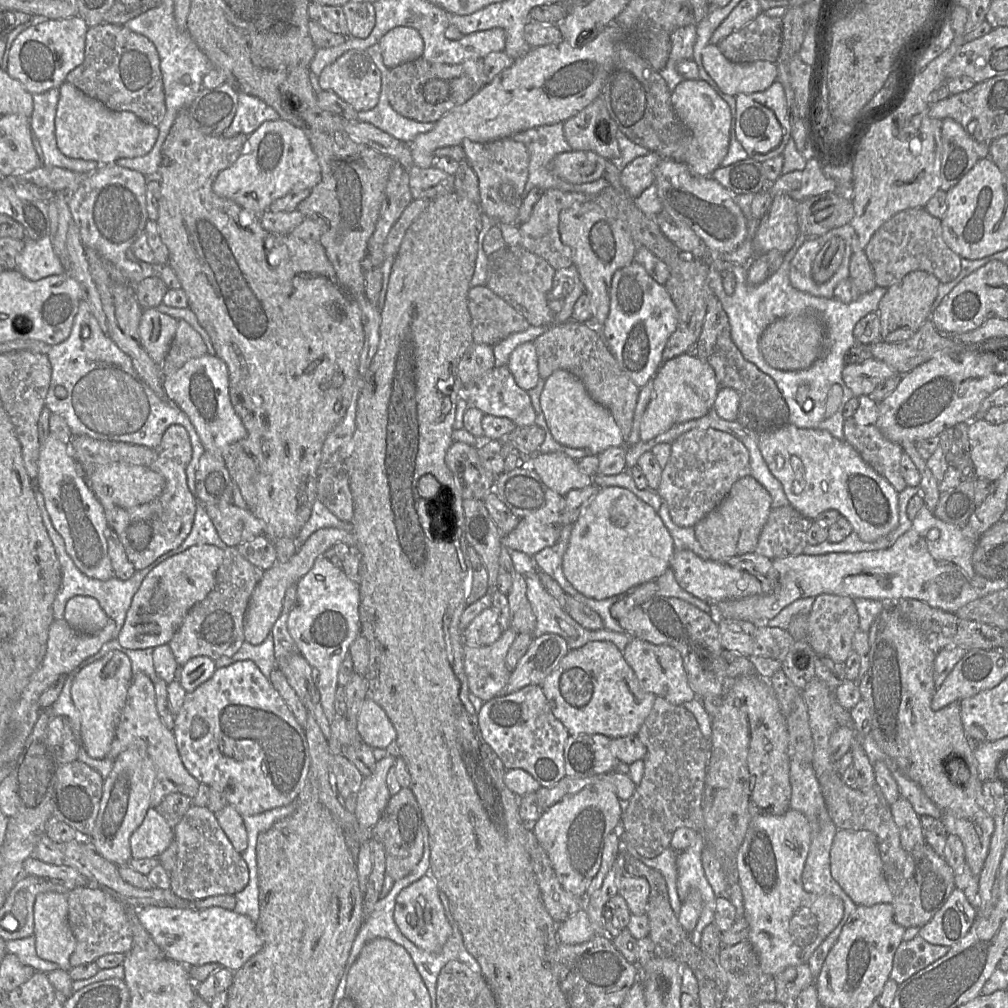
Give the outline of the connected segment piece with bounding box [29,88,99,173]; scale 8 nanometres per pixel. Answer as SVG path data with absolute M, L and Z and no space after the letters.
M59 89L33 94L33 112L30 128L39 140L43 159L41 165L60 167L78 173L91 173L99 163L65 156L57 147L55 136L55 116L59 101Z

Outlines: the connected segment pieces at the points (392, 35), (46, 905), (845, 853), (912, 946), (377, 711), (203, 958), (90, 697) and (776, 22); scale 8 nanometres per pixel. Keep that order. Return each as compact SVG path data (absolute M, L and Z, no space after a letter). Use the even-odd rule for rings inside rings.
M406 26L389 30L380 38L378 45L388 68L421 58L424 48L420 33Z
M53 891L39 893L33 912L37 955L58 964L61 970L69 971L69 958L76 940L68 924L67 894Z
M838 830L830 850L833 879L857 906L873 906L893 901L892 892L883 872L877 836L866 830Z
M920 936L902 941L894 957L889 979L898 984L945 956L950 947L928 943Z
M370 697L365 698L359 711L357 731L371 748L391 750L396 740L396 731L385 711Z
M148 906L138 909L137 918L165 956L186 967L217 963L236 972L262 948L255 923L245 915L221 907L195 909Z
M111 650L81 669L73 680L71 697L81 716L81 740L91 758L102 759L108 755L132 681L131 669L131 661L125 653Z
M763 11L746 26L722 39L718 47L735 63L776 63L782 46L782 29L782 18L770 17Z

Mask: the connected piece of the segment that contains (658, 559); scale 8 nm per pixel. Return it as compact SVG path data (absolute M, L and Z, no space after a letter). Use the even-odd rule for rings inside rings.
M608 486L600 489L573 524L569 544L563 555L563 573L578 592L588 598L602 600L624 595L629 589L661 576L670 567L674 551L672 536L650 505L628 489Z

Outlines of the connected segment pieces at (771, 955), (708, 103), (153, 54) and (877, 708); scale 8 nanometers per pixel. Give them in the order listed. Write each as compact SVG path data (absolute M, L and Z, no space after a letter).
M790 808L782 815L754 816L736 854L735 865L743 895L744 918L749 925L747 940L757 954L762 971L771 976L787 967L807 963L816 948L843 918L844 904L839 897L812 894L803 888L801 876L810 844L811 827L807 818Z
M684 79L671 93L673 109L690 132L685 164L697 176L710 177L721 167L730 145L731 110L728 103L705 80Z
M104 23L88 28L84 61L68 73L66 82L73 84L87 96L102 102L110 110L131 111L141 120L154 126L158 126L166 114L158 52L148 38L129 30L122 24Z
M886 605L886 608L879 614L879 616L872 623L868 635L869 635L869 667L864 676L858 681L859 690L862 696L862 699L866 700L870 708L870 718L871 718L871 732L873 739L877 743L878 747L890 758L892 758L897 764L901 772L915 781L924 791L924 793L930 798L930 800L936 804L942 811L941 821L946 828L948 834L954 834L960 838L963 843L965 851L966 863L969 865L972 873L975 876L979 876L982 868L984 866L985 860L988 856L990 849L991 837L995 830L995 823L993 818L985 811L982 806L982 782L978 779L977 774L970 774L967 781L961 781L953 775L952 771L949 771L948 766L950 764L942 764L938 760L938 753L949 753L949 754L959 754L959 759L962 759L962 764L966 764L966 761L969 760L969 750L974 752L975 744L972 742L968 736L965 734L961 714L960 714L960 704L959 702L952 702L942 708L941 710L934 711L931 708L931 703L933 696L936 692L936 687L934 684L934 662L938 652L935 652L930 648L925 642L924 637L912 626L908 625L902 621L898 614Z

